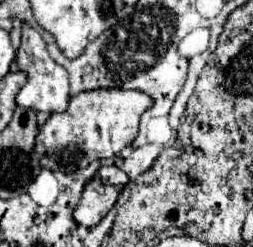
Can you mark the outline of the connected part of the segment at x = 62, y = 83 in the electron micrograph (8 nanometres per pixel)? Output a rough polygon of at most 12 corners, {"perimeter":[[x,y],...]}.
{"perimeter":[[27,22],[17,50],[29,76],[19,106],[67,110],[69,72]]}

